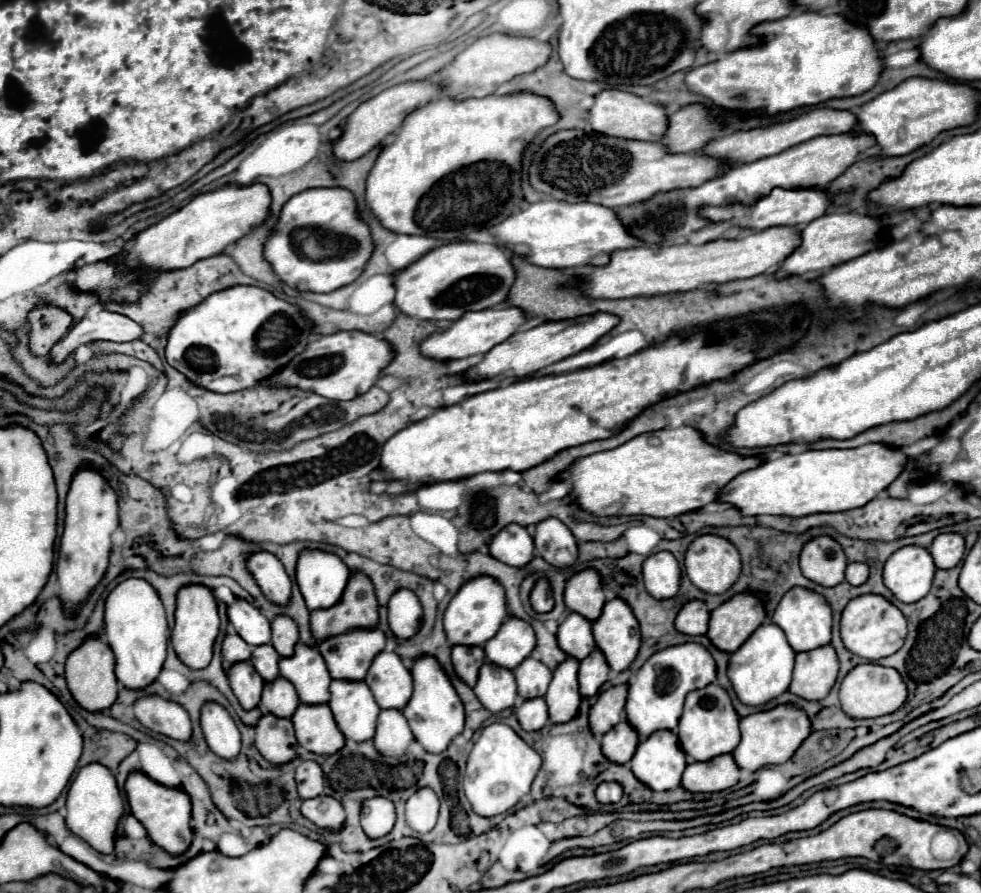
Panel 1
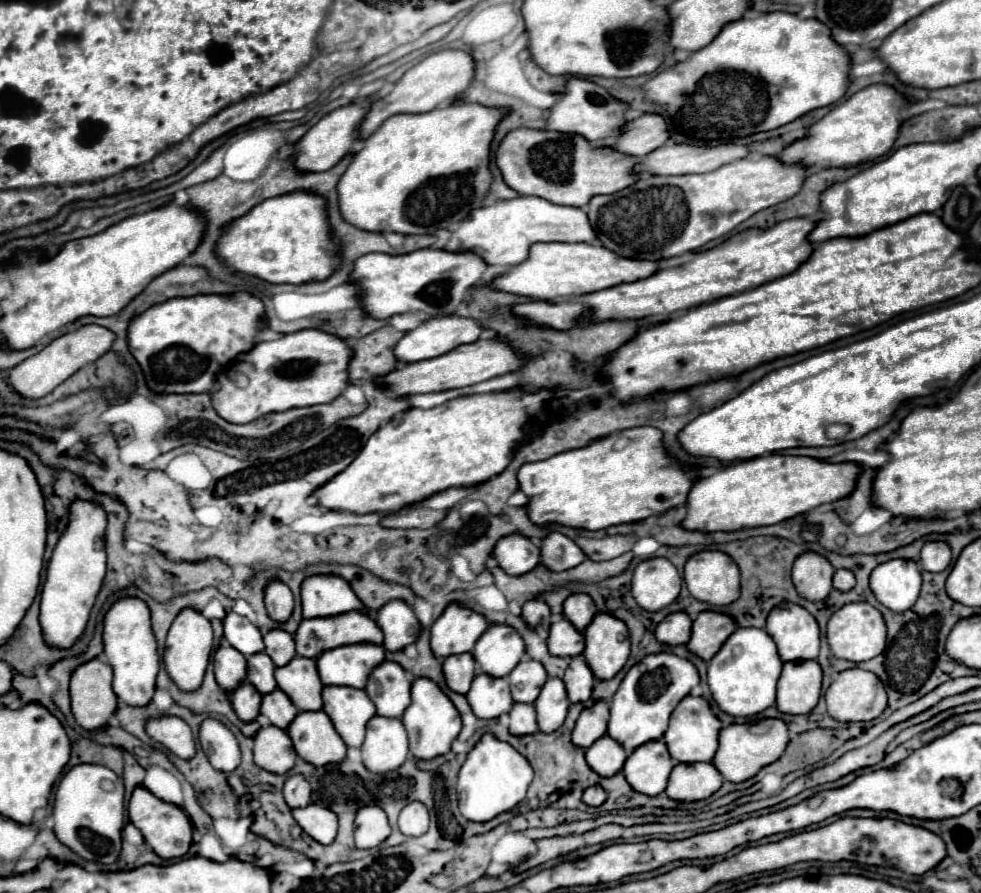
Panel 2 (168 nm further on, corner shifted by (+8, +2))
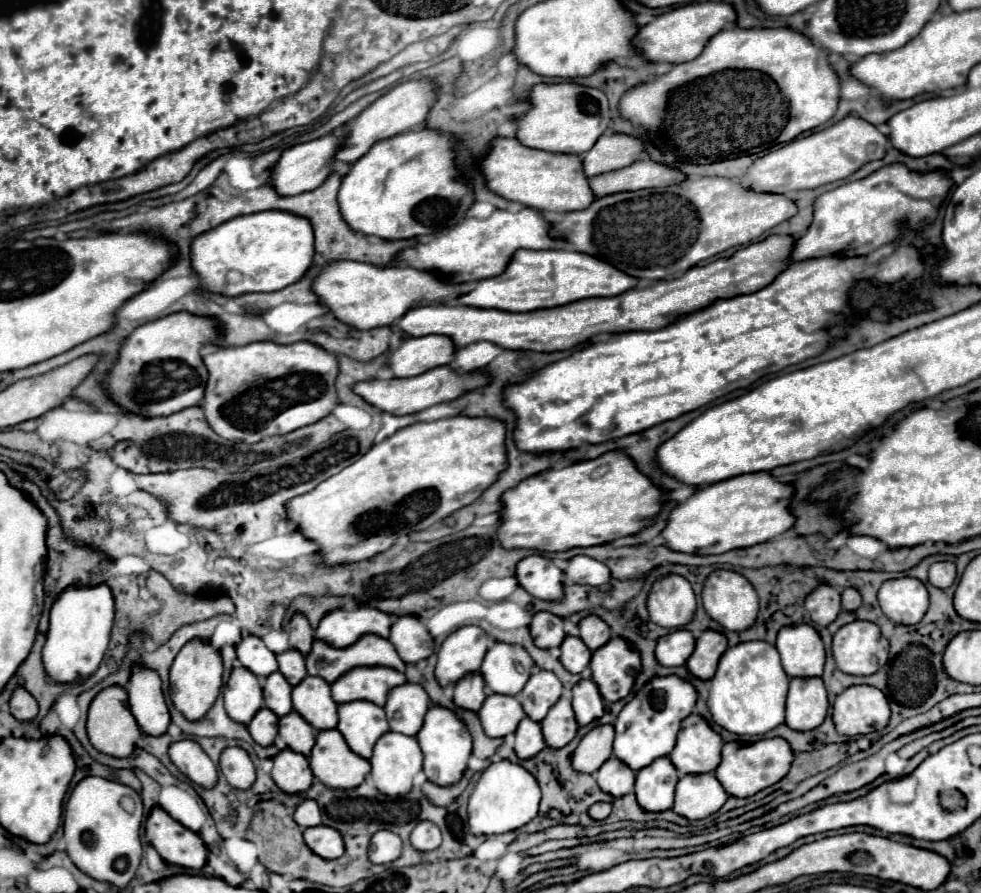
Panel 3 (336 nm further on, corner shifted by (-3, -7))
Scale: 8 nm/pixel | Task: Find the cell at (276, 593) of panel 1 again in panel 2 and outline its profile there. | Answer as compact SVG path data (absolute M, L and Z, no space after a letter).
M270 582L266 586L266 610L272 620L276 622L286 622L292 616L294 610L294 598L292 592L286 584L282 582Z

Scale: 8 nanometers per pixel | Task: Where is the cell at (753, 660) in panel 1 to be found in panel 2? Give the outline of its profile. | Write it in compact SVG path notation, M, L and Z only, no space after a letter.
M736 628L708 664L708 686L722 712L736 718L748 718L774 704L780 670L782 660L778 658L774 640L766 634L766 630Z

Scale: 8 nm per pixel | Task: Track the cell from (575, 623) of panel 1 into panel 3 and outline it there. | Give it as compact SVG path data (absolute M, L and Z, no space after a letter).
M567 637L561 643L561 657L559 659L569 673L581 673L591 661L591 651L579 637Z

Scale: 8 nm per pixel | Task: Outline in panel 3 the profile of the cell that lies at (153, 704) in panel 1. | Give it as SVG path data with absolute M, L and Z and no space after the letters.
M191 739L175 741L169 747L169 757L177 765L177 769L185 773L191 781L203 787L213 787L217 783L217 767L199 743Z

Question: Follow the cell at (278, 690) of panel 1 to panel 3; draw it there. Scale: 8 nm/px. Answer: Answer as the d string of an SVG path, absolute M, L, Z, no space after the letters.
M291 711L289 715L279 719L279 735L297 753L309 755L313 743L315 743L315 729L301 717L297 711Z

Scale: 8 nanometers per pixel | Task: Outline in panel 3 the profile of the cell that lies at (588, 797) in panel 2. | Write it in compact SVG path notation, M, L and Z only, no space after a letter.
M595 803L593 807L589 807L589 815L591 815L593 819L597 819L597 821L607 819L607 817L609 817L609 813L611 813L609 803Z

